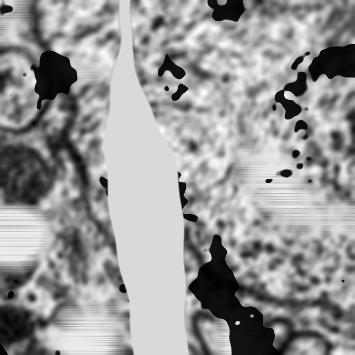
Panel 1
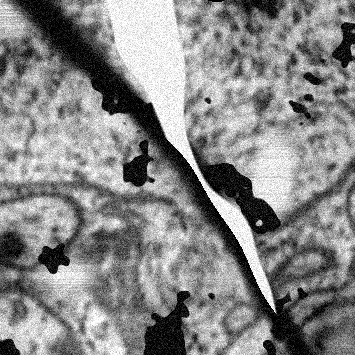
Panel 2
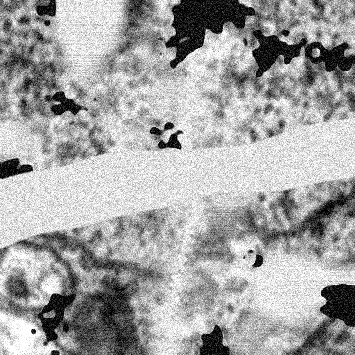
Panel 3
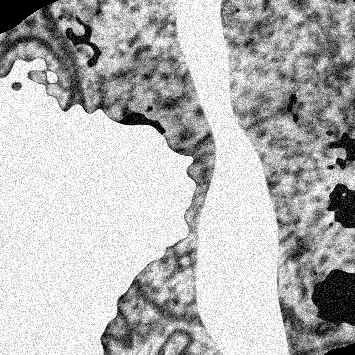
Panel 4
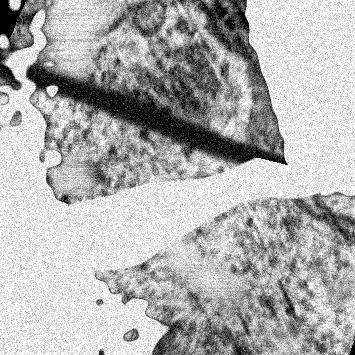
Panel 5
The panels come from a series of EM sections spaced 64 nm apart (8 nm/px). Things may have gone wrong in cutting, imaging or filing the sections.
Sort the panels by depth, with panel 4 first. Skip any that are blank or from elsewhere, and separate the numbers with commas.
4, 2, 1, 5, 3

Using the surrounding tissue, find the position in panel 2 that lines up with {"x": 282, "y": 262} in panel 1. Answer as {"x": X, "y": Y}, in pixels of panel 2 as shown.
{"x": 310, "y": 159}

